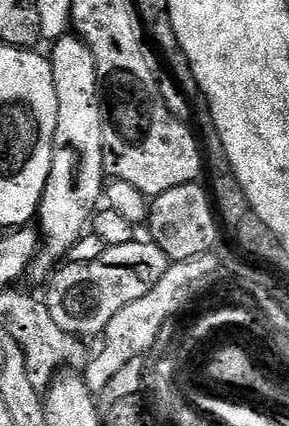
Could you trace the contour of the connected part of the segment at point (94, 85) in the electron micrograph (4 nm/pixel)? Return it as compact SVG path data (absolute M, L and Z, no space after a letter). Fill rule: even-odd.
M77 36L59 38L51 50L48 61L56 84L58 119L52 172L36 215L42 247L33 265L35 271L47 272L53 271L69 255L72 244L87 233L104 198L104 103L96 60L88 44Z

